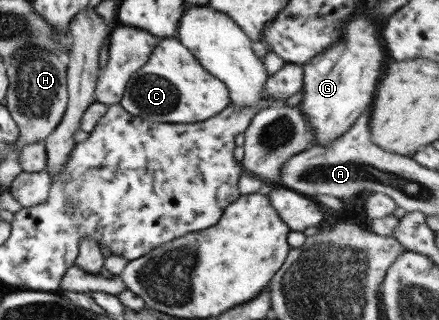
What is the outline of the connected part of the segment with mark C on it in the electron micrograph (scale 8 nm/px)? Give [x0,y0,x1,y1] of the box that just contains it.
[120,39,229,124]

